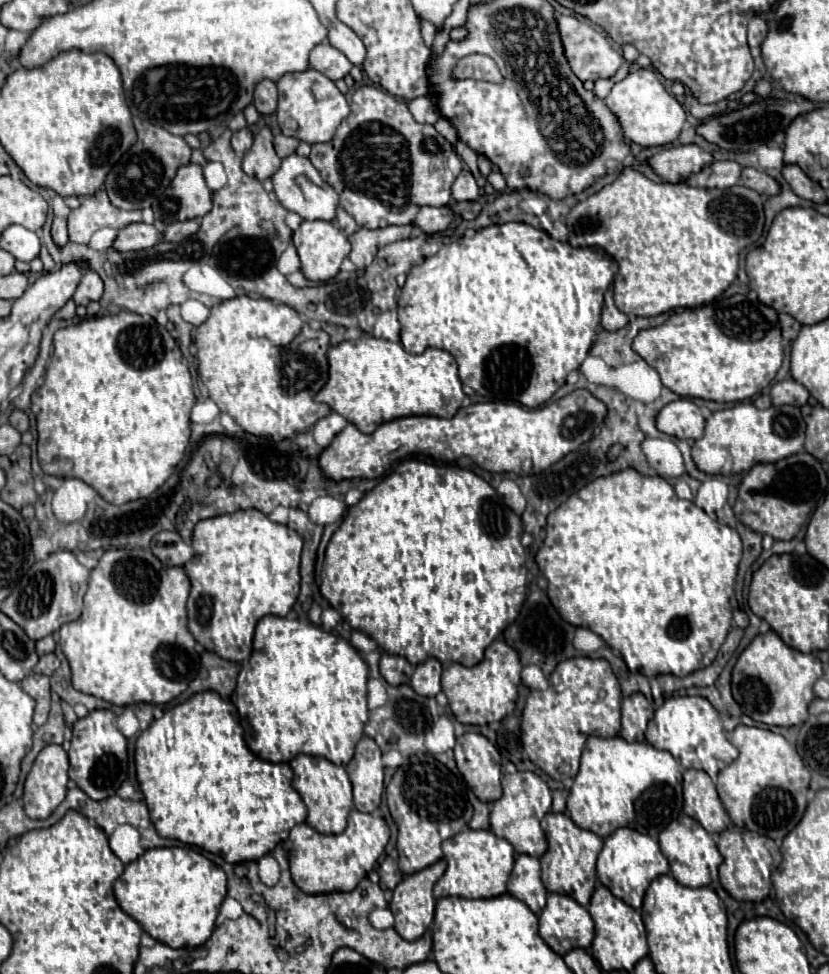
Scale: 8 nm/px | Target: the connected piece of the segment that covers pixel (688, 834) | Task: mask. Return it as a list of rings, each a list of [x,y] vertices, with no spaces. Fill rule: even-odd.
[[[678,816],[660,832],[660,850],[670,864],[670,874],[690,888],[710,886],[718,878],[718,868],[722,864],[722,854],[718,852],[712,836],[700,826],[698,820],[690,816]]]

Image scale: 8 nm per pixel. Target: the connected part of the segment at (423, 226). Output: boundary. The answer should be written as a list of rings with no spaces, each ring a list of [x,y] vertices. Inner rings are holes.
[[[424,206],[422,210],[418,210],[414,224],[426,234],[436,234],[436,232],[444,232],[452,220],[454,220],[454,214],[448,210],[448,206],[442,206],[442,208]]]

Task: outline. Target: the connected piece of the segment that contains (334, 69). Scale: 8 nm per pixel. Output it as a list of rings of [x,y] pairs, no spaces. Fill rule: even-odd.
[[[322,42],[310,52],[310,68],[326,74],[330,80],[338,80],[350,72],[352,62],[334,46]]]

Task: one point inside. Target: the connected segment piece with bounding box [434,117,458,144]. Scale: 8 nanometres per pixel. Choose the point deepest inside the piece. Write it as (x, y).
(443, 126)

